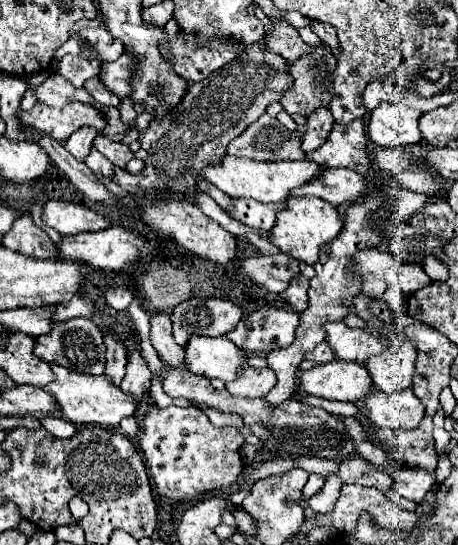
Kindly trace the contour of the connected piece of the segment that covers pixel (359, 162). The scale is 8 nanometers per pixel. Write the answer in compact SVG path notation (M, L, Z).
M364 117L348 125L334 123L326 143L320 145L316 151L306 153L306 157L324 167L348 167L360 175L368 175L374 165L368 153L364 127L366 127Z

